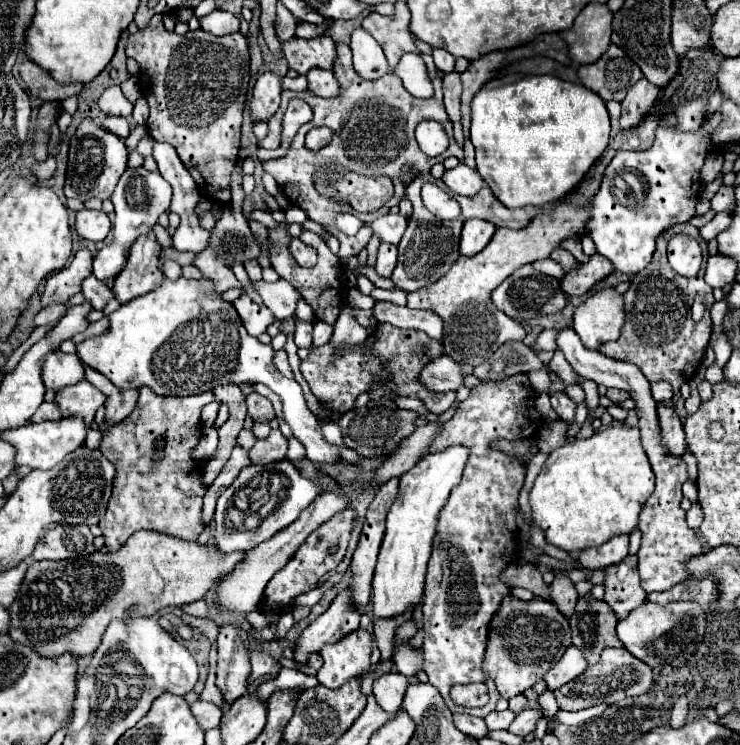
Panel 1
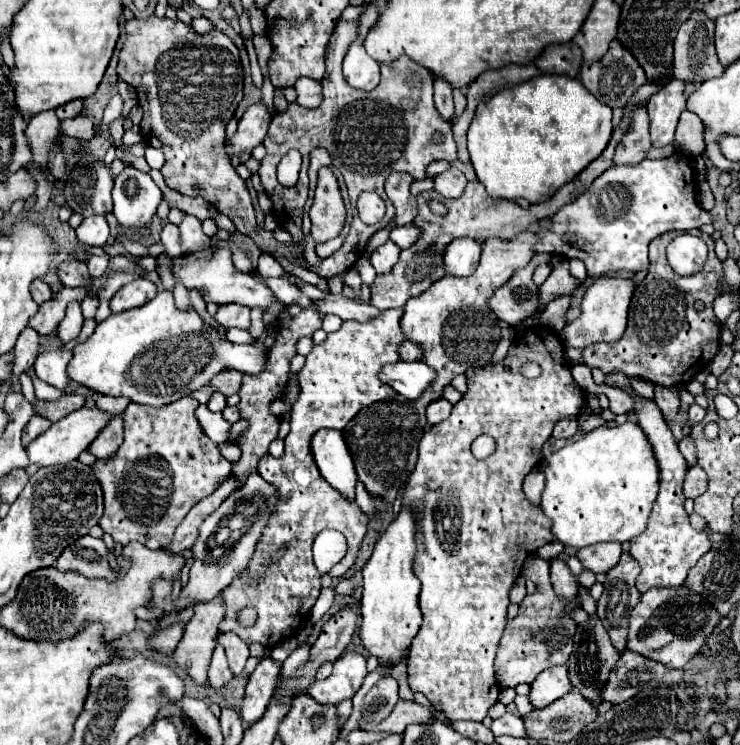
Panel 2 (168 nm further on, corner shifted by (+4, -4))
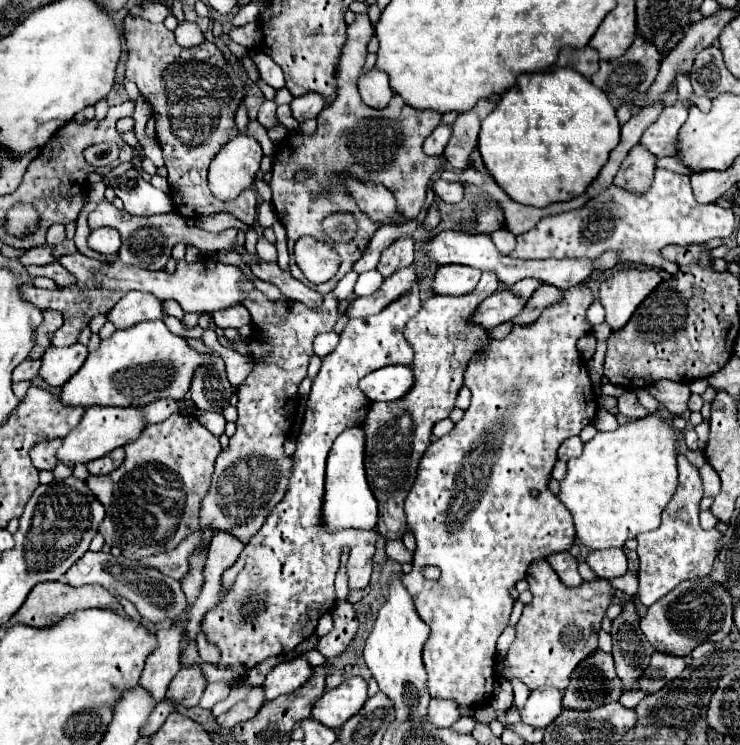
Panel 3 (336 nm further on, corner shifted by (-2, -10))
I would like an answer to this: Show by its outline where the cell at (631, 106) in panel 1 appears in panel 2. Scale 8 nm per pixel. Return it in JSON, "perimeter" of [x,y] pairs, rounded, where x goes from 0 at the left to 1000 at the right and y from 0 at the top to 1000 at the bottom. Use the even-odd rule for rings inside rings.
{"perimeter":[[[870,142],[868,145],[859,145],[854,150],[851,177],[843,180],[843,191],[838,191],[838,196],[832,199],[830,220],[857,223],[857,220],[868,217],[876,209],[876,199],[881,199],[876,172],[878,172],[878,166],[876,166],[873,145]]]}

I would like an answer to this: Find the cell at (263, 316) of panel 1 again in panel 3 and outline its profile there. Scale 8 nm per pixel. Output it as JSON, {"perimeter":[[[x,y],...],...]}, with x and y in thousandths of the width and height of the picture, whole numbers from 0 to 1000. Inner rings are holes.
{"perimeter":[[[311,411],[305,416],[295,416],[286,421],[295,440],[324,440],[330,435],[338,435],[338,419],[330,411]]]}

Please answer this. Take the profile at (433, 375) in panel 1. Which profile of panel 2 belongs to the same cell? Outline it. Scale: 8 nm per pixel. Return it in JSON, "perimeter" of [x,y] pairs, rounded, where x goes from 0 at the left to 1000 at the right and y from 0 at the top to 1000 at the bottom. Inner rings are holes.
{"perimeter":[[[538,483],[535,489],[524,489],[514,497],[514,510],[538,529],[549,532],[551,537],[562,537],[578,521],[586,505],[589,499],[568,483],[562,486]]]}

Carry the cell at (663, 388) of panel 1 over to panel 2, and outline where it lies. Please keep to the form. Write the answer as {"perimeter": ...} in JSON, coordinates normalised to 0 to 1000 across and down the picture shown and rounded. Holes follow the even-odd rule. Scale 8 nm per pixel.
{"perimeter":[[[854,509],[853,517],[855,522],[865,530],[876,534],[884,534],[884,515],[868,509]]]}

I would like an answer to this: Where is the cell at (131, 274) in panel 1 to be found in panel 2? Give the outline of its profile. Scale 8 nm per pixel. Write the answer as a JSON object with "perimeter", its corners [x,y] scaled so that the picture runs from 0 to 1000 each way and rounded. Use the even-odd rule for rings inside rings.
{"perimeter":[[[184,373],[181,379],[165,384],[149,403],[149,416],[154,421],[195,411],[197,405],[203,405],[211,397],[211,384],[195,373]]]}

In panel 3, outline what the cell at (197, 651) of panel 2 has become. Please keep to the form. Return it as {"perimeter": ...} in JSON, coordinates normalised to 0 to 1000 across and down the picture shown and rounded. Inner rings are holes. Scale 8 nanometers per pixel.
{"perimeter":[[[268,891],[246,894],[243,902],[235,907],[235,913],[227,921],[224,937],[235,940],[241,948],[265,948],[273,937],[273,929],[278,923],[278,910],[273,905],[273,897]]]}

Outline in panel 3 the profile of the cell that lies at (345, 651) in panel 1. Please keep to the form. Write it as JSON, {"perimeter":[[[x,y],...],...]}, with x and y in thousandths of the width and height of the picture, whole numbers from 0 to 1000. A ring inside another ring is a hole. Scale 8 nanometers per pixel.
{"perimeter":[[[486,907],[468,910],[454,926],[443,926],[422,950],[422,964],[443,977],[462,974],[497,940],[497,918]]]}

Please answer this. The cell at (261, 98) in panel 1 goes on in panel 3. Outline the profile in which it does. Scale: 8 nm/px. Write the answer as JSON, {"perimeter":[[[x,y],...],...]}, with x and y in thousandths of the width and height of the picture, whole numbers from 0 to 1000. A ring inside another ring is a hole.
{"perimeter":[[[322,180],[284,220],[281,250],[295,268],[314,268],[341,250],[341,239],[351,226],[354,201],[343,183]]]}

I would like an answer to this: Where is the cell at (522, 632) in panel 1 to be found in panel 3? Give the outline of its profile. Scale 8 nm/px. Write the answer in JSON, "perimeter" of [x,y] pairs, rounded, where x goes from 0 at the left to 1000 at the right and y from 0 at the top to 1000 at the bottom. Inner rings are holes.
{"perimeter":[[[724,752],[716,757],[711,781],[716,784],[722,805],[708,813],[703,835],[697,838],[697,859],[678,886],[678,910],[686,915],[700,910],[714,926],[732,921],[751,921],[762,926],[781,889],[808,870],[805,848],[819,827],[827,787],[822,779],[805,776],[800,781],[789,781],[784,789],[768,789],[757,781],[738,752]],[[773,848],[795,848],[795,856],[773,859]],[[773,864],[781,870],[773,870]]]}

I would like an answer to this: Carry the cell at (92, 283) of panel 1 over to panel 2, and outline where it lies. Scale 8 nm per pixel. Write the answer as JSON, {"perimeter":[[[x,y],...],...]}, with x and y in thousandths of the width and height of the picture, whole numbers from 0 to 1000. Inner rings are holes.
{"perimeter":[[[89,349],[78,357],[78,373],[86,384],[95,384],[95,387],[108,387],[108,384],[116,384],[119,376],[122,376],[122,368],[119,368],[119,357],[116,352],[105,352],[105,349]]]}

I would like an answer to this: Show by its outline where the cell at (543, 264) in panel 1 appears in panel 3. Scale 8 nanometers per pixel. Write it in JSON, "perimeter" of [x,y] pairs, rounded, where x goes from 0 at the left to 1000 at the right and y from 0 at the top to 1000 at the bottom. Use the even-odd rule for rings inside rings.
{"perimeter":[[[711,373],[711,376],[703,376],[703,379],[697,379],[692,389],[695,389],[697,395],[708,397],[708,400],[716,400],[727,384],[732,384],[732,379],[730,379],[730,376],[714,376],[714,373]]]}

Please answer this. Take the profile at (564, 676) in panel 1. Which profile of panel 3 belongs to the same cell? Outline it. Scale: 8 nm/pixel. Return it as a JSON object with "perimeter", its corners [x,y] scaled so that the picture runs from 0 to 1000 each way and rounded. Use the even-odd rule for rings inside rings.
{"perimeter":[[[754,923],[719,926],[711,948],[703,956],[705,969],[722,977],[738,977],[749,966],[749,961],[759,956],[759,929],[754,929]]]}

